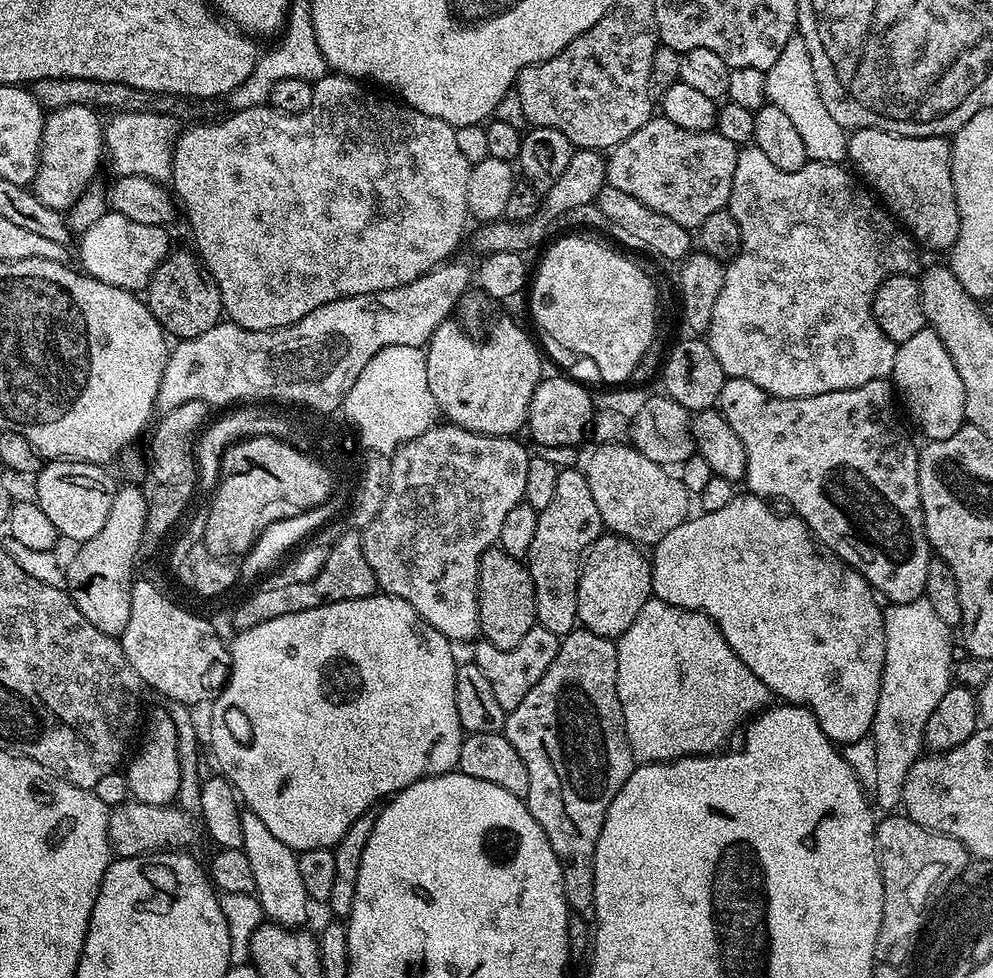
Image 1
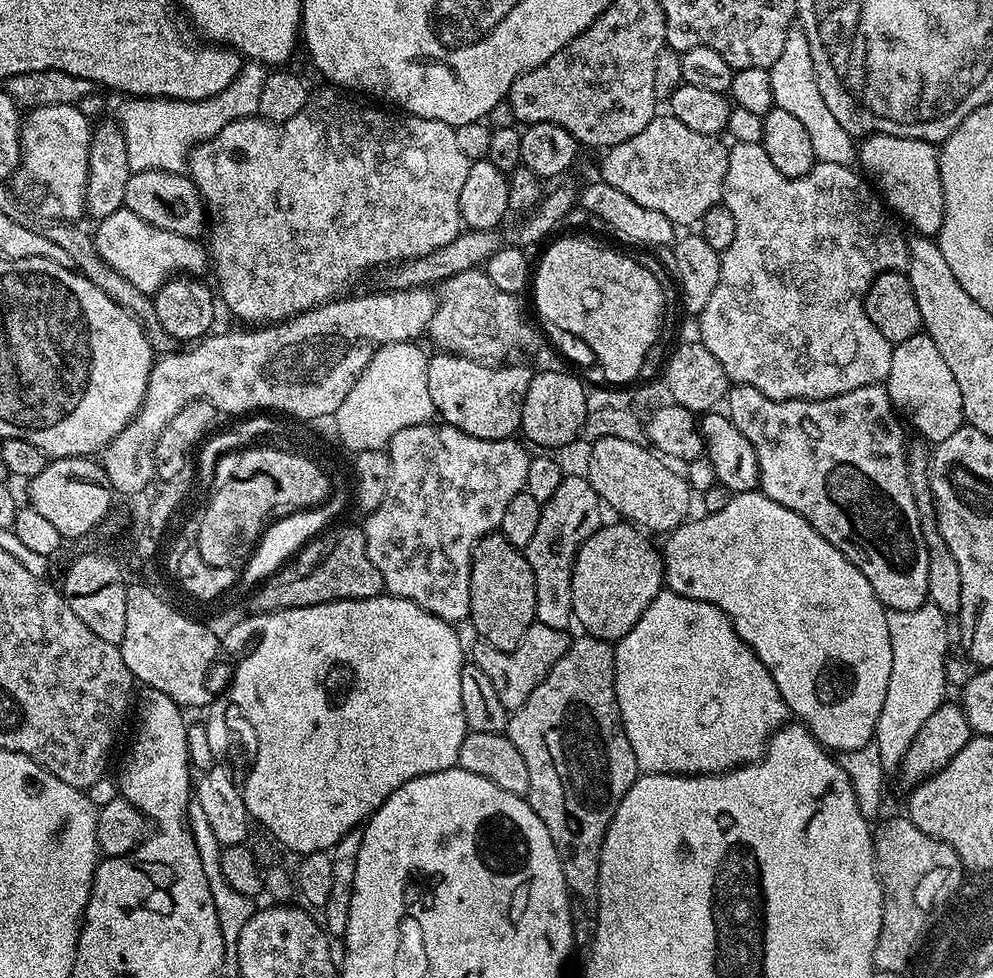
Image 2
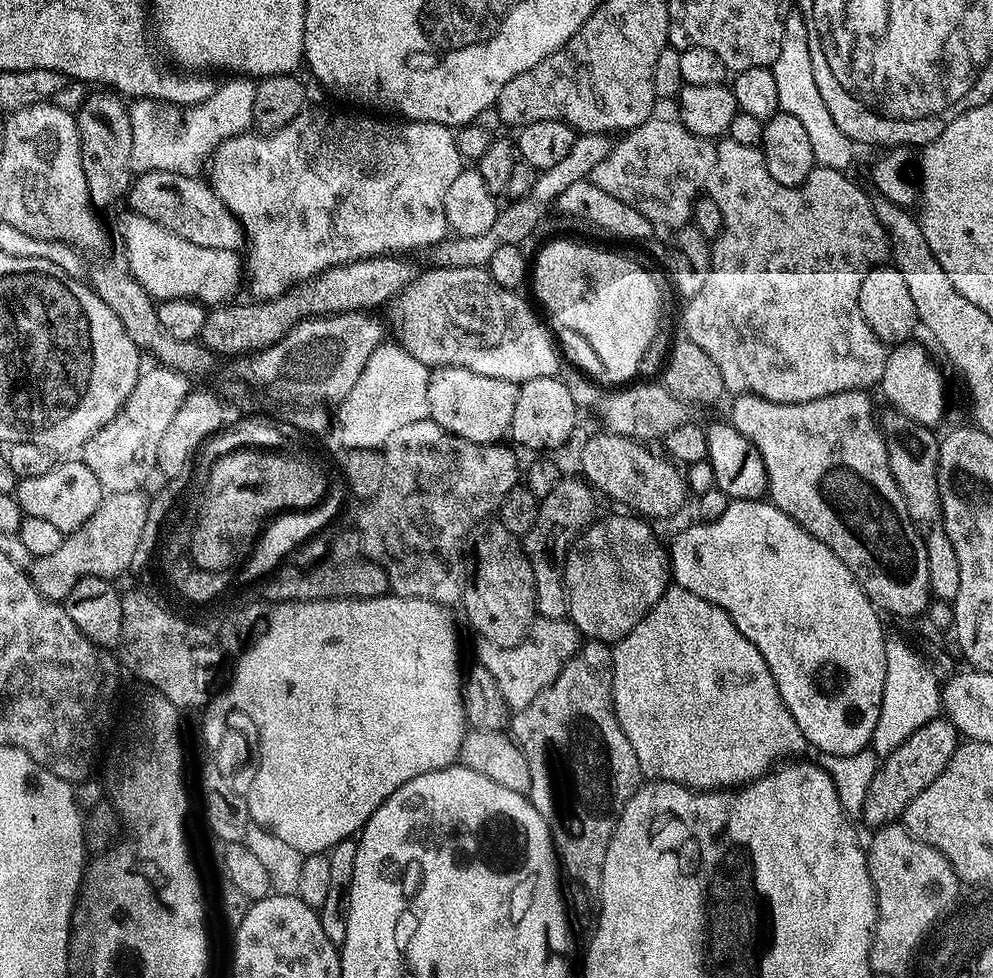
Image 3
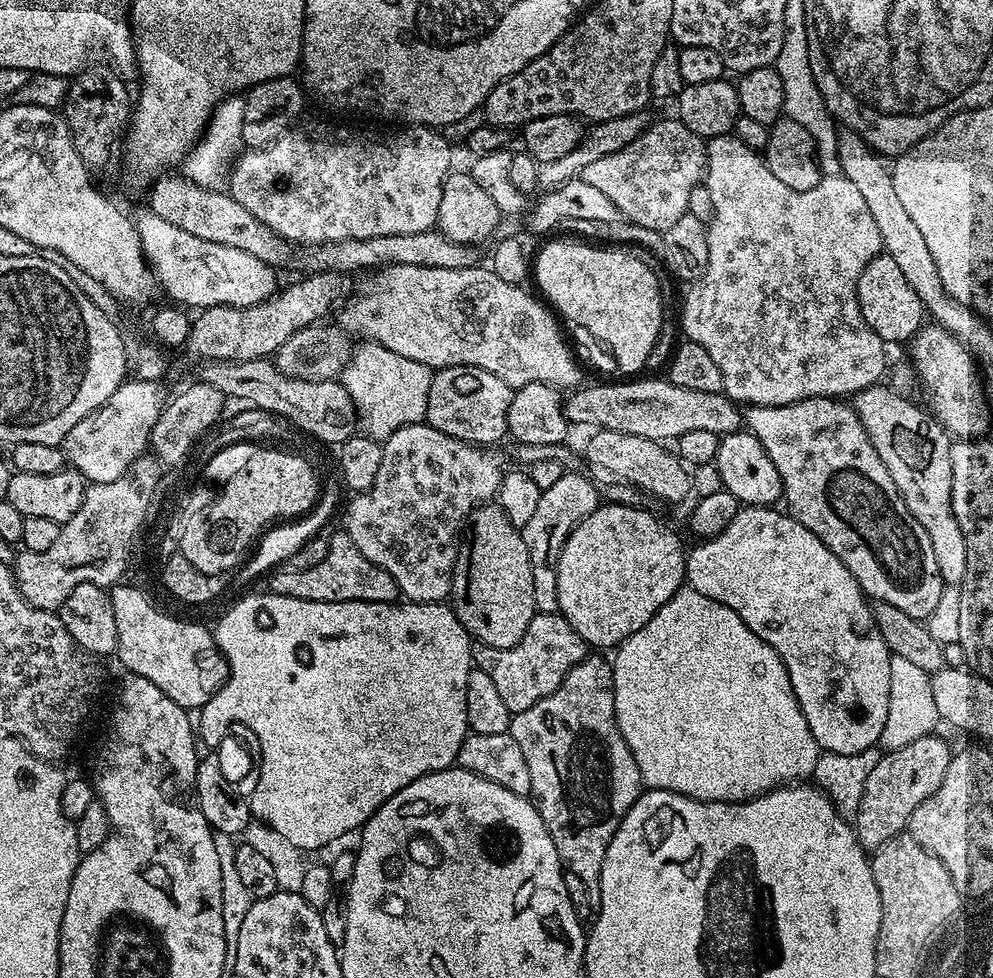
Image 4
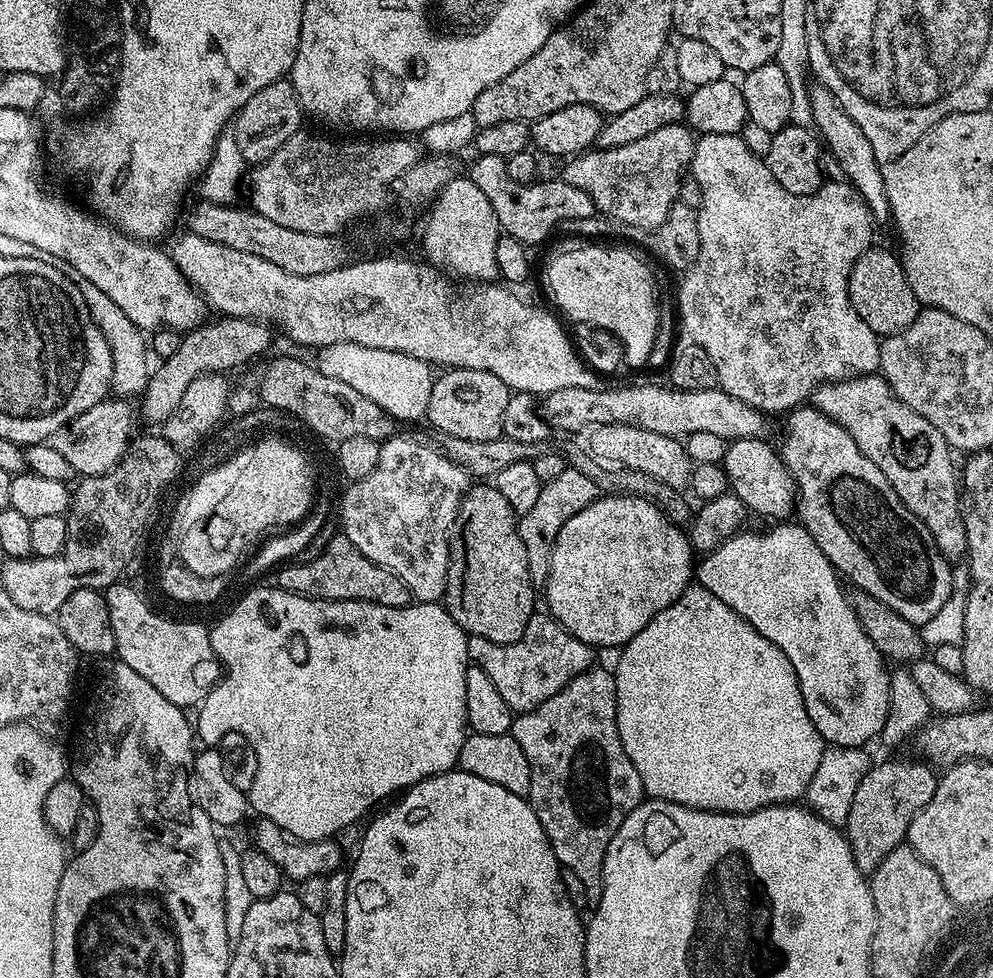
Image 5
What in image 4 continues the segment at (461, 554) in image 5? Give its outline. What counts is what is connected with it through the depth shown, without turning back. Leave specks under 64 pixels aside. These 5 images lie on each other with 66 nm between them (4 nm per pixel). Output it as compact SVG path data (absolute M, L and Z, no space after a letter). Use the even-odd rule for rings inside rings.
M499 503L478 504L468 516L462 529L462 539L458 544L456 569L452 571L450 607L473 641L491 648L509 648L517 644L522 634L526 634L526 626L530 626L537 614L534 602L534 574L523 531L512 525Z

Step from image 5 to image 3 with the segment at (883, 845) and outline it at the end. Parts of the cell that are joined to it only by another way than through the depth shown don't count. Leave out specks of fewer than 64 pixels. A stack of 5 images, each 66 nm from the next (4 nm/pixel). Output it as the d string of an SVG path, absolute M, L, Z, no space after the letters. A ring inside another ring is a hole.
M935 718L920 729L910 734L897 749L883 757L880 768L874 774L874 782L870 784L866 806L862 813L862 820L871 826L883 826L899 821L903 817L906 806L946 770L950 758L956 753L962 743L962 737L952 721L947 718Z

